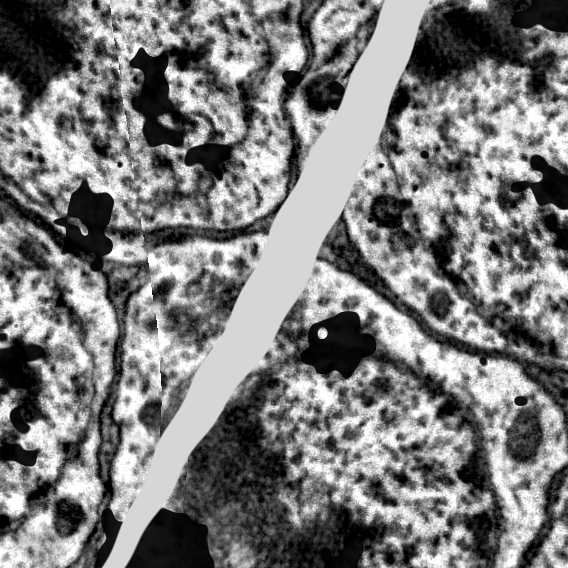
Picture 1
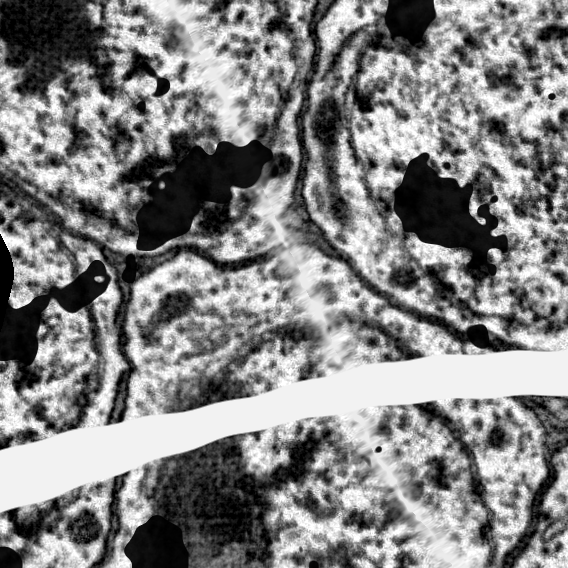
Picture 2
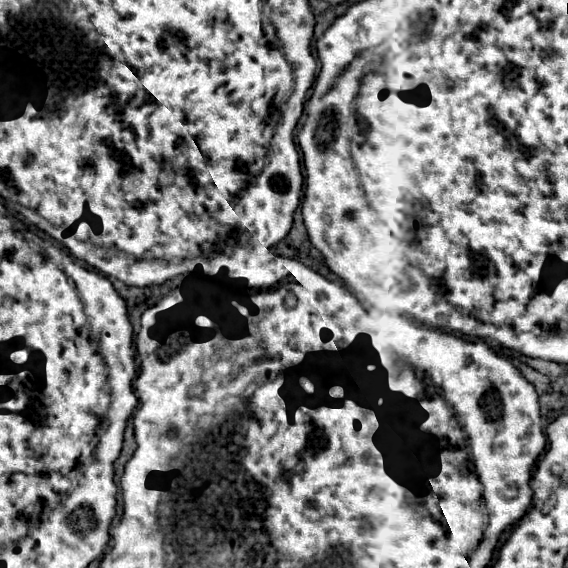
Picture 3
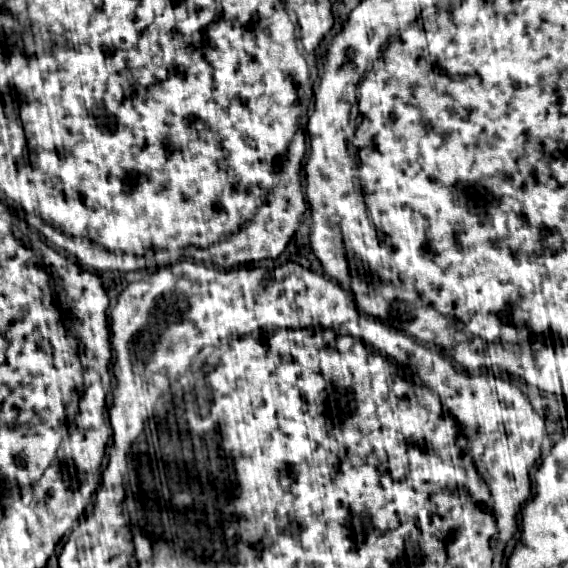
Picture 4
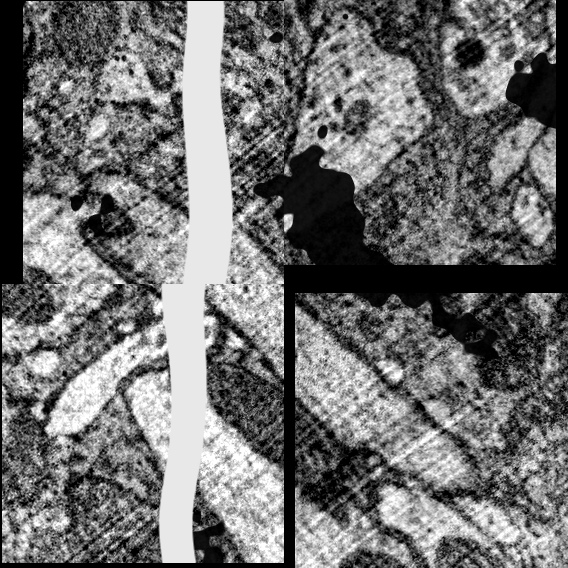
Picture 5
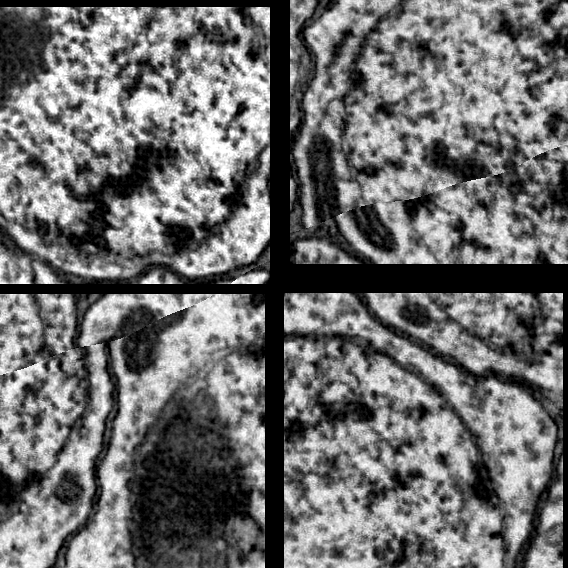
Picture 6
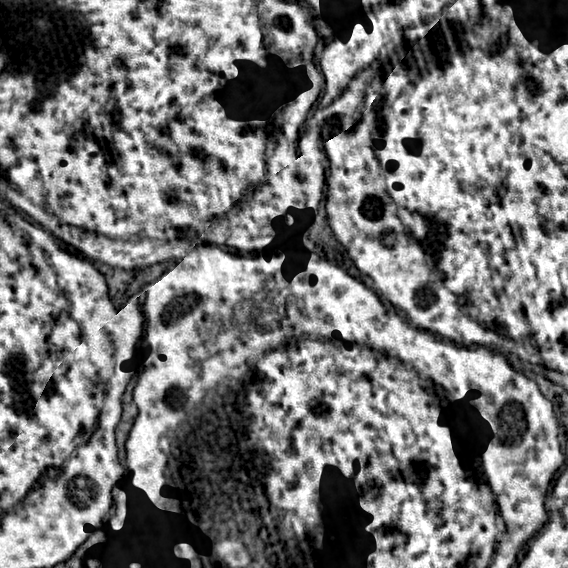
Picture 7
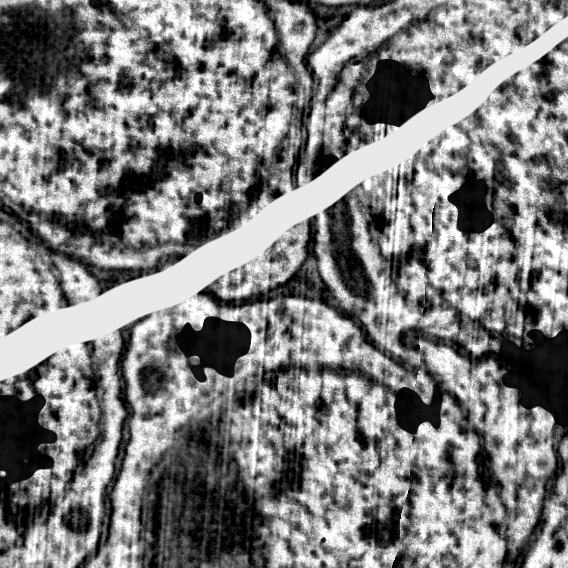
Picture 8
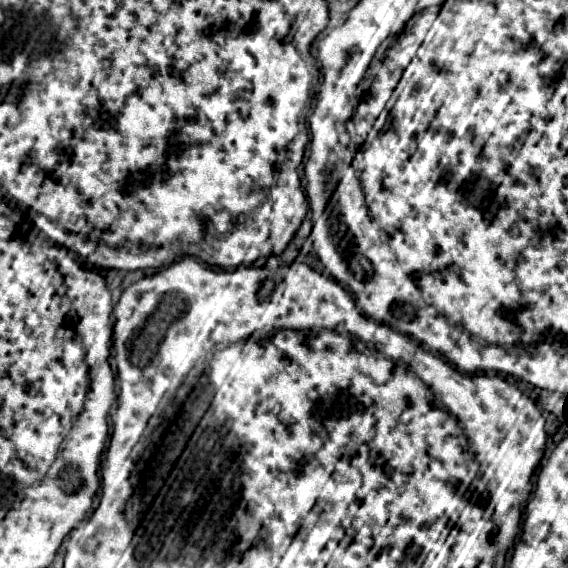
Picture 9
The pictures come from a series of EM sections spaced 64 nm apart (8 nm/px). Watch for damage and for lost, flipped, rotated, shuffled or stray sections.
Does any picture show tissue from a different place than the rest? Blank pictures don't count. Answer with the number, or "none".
5

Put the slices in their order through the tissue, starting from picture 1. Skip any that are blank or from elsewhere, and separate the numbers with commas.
1, 7, 3, 2, 8, 6, 9, 4

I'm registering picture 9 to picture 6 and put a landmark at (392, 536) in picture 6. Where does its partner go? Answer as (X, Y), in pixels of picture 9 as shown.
(382, 532)

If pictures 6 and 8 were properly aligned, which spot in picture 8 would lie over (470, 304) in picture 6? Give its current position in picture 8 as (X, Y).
(469, 292)

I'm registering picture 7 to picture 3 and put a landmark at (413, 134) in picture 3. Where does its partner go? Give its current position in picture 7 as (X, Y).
(436, 149)

